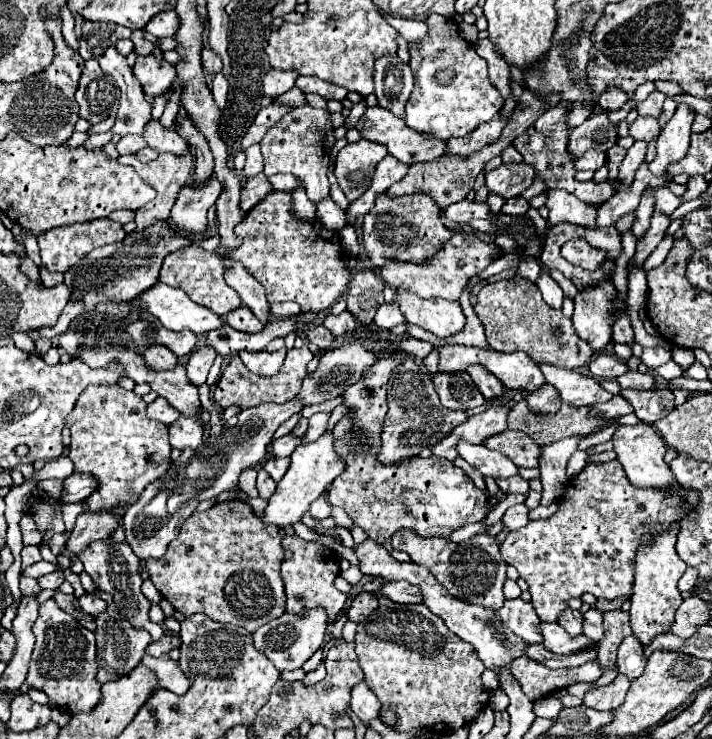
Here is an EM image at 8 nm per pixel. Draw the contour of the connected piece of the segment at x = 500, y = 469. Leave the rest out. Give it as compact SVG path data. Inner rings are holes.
M459 442L457 452L461 458L465 458L475 470L479 470L483 476L493 478L511 478L519 474L519 468L501 452L493 452L485 446L475 446L469 442Z

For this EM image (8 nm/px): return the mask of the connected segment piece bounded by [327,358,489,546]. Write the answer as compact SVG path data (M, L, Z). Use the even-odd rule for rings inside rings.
M383 358L379 362L375 362L373 366L369 366L361 380L355 382L353 386L349 386L343 392L343 404L349 408L347 414L343 414L343 418L335 424L333 428L333 438L335 442L345 442L349 450L349 454L341 456L345 462L345 472L339 474L331 488L327 490L327 500L333 506L341 506L345 508L345 512L349 514L349 518L353 520L355 526L361 526L365 530L365 534L375 540L377 544L385 544L385 540L391 538L391 534L395 534L395 530L413 530L425 538L429 536L449 536L453 530L465 526L465 524L473 524L479 522L487 516L489 510L489 496L475 488L475 484L471 482L469 476L463 474L463 470L459 470L453 462L449 460L441 460L437 456L429 456L429 458L419 458L419 456L411 456L411 458L403 458L399 464L387 466L381 464L377 454L381 450L381 426L383 426L383 418L387 414L387 380L391 370L399 364L397 358Z

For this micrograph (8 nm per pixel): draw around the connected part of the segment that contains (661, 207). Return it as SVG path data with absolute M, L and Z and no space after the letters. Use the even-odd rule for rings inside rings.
M645 188L645 192L651 192L653 198L655 198L655 210L661 212L661 214L671 214L679 204L681 204L681 198L673 196L669 188Z

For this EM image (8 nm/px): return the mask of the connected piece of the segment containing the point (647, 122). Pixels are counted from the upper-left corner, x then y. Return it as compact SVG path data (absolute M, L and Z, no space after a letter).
M637 118L631 128L629 128L629 134L635 138L635 140L643 140L643 142L651 142L659 136L659 122L657 118Z

